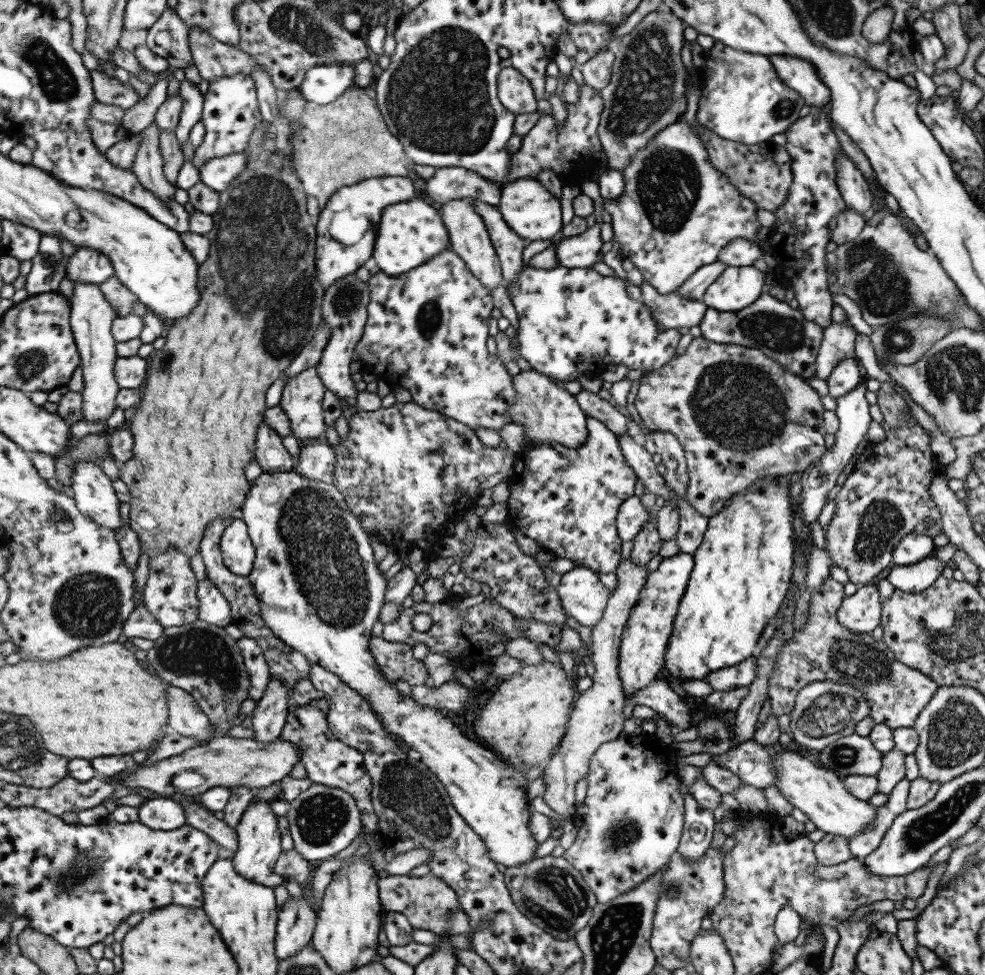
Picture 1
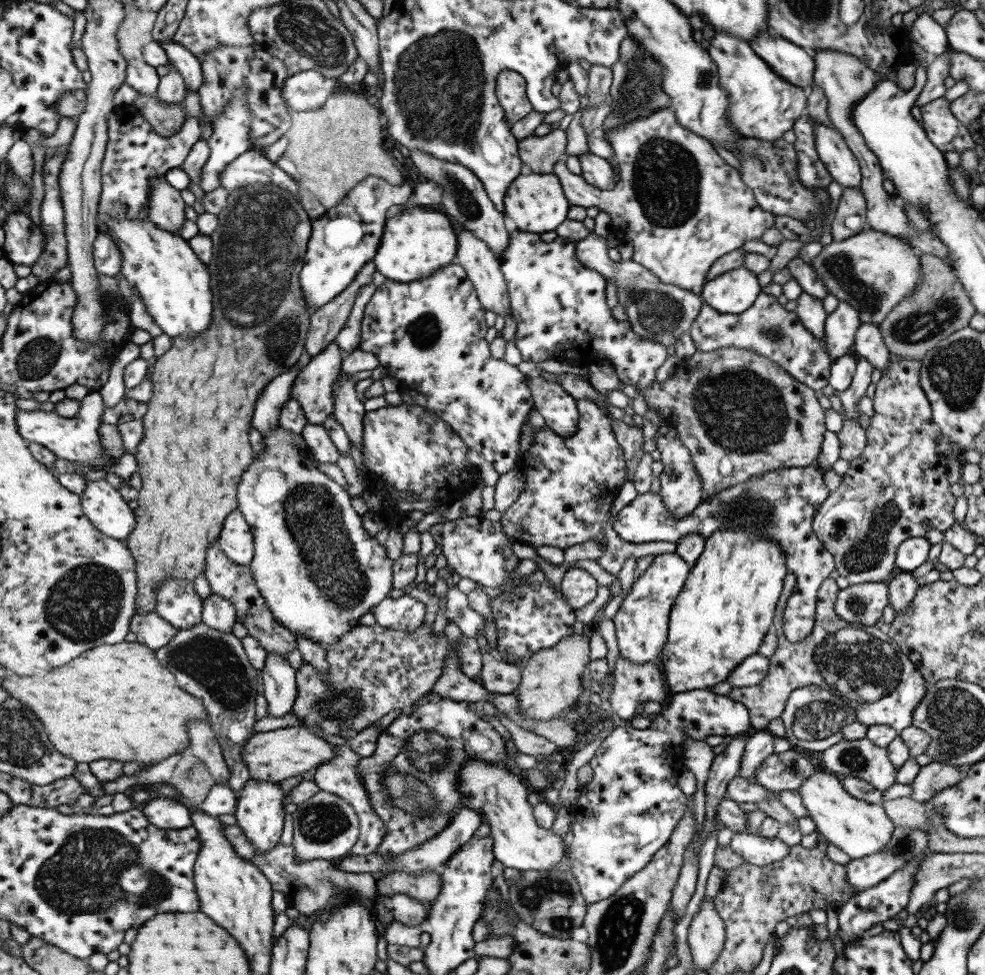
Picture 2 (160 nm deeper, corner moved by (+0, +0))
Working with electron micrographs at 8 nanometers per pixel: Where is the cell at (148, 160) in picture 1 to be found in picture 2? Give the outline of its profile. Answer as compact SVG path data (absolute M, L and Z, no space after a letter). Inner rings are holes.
M164 176L154 178L150 195L150 210L147 219L161 230L179 234L179 230L187 223L185 200L181 198L181 190L173 188Z

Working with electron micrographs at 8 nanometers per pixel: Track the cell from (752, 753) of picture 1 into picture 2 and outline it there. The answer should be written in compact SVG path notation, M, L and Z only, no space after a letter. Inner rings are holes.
M790 748L781 754L772 753L767 756L761 767L753 773L753 779L773 792L797 791L802 780L813 775L813 772L809 760L805 760L799 752Z

